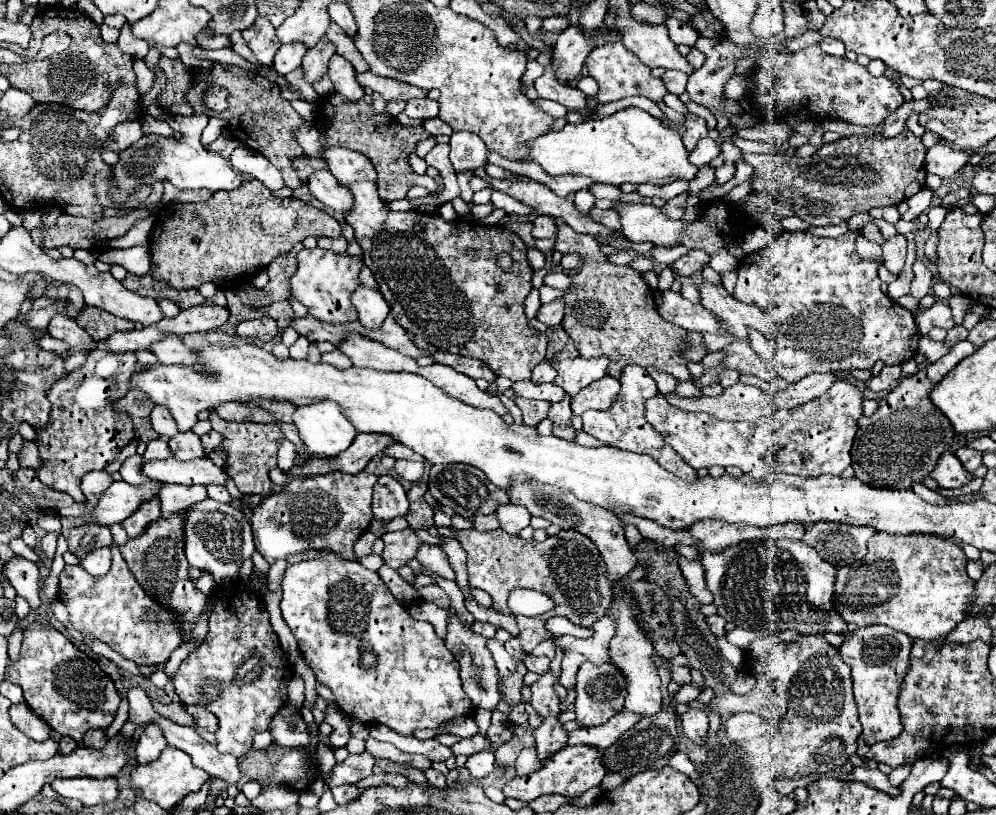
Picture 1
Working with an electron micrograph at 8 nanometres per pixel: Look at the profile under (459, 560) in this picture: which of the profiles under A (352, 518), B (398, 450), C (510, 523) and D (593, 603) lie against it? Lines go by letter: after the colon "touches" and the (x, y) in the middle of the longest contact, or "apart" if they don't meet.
A: apart
B: apart
C: apart
D: touches (466, 559)

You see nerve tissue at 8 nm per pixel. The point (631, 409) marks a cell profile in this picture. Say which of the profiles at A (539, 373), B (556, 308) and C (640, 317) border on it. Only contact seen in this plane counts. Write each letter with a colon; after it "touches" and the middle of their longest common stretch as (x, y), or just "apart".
A: apart
B: apart
C: touches (628, 365)

